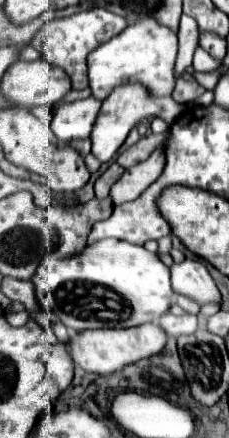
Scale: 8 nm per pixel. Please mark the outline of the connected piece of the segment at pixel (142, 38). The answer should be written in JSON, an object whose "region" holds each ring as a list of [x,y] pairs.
{"region":[[[143,17],[137,21],[131,21],[123,33],[113,37],[111,41],[99,45],[93,53],[89,53],[87,67],[89,67],[89,89],[91,97],[103,101],[113,87],[125,85],[125,83],[139,83],[147,89],[151,97],[167,97],[173,93],[175,87],[175,65],[177,55],[177,35],[167,29],[165,25],[157,23],[153,17]]]}

